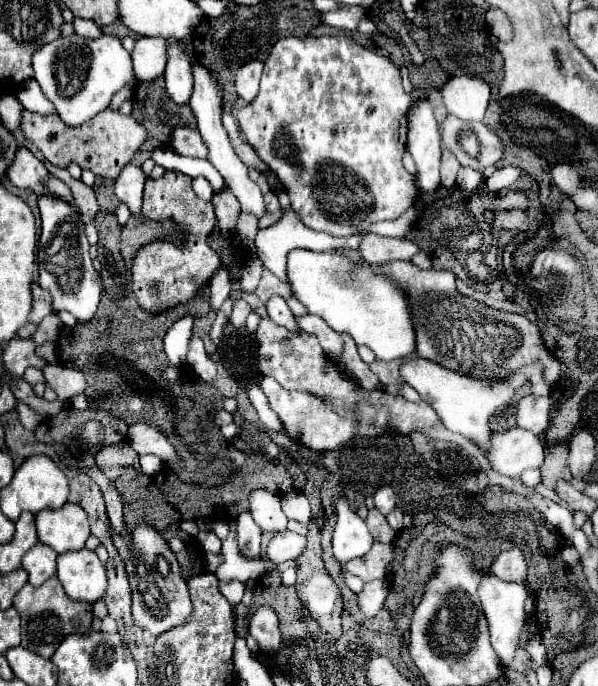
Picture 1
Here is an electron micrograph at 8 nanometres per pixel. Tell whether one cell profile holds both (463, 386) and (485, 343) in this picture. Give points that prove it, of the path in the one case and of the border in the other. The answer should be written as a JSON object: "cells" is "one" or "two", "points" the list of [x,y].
{"cells":"two","points":[[416,355],[428,359],[428,361],[439,363],[442,367],[450,368],[450,371],[472,376],[474,379],[481,379],[483,383]]}

